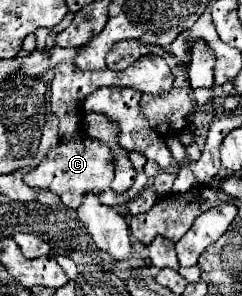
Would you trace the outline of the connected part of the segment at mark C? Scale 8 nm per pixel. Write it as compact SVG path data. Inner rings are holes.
M80 132L80 134L76 136L76 140L60 142L60 146L52 148L52 150L46 154L46 158L44 158L32 172L28 172L28 174L24 176L24 182L26 182L28 186L48 188L48 190L56 192L56 194L62 198L64 206L68 206L68 208L78 208L88 192L92 192L94 196L98 196L100 202L106 204L106 206L126 204L128 200L132 200L134 196L138 196L138 194L142 192L142 188L146 186L146 180L148 180L148 178L144 176L144 172L142 172L142 168L144 168L144 164L146 164L146 156L140 154L140 152L128 152L128 156L130 156L130 162L132 162L132 166L134 166L134 170L136 170L136 178L134 178L134 184L132 184L126 192L122 192L122 194L114 192L114 190L110 188L112 178L114 178L114 164L112 164L112 154L110 154L108 146L104 146L102 142L90 140L84 132Z

